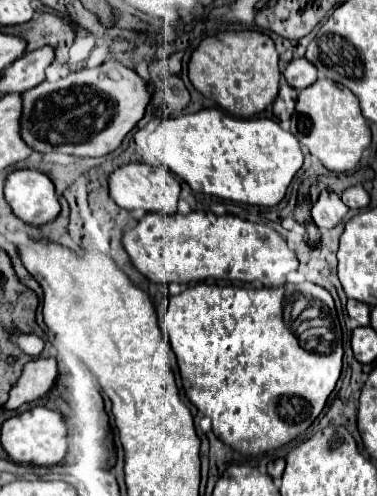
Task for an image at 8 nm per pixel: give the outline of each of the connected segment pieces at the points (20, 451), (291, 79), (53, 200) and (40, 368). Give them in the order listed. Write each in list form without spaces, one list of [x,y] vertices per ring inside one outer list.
[[[33,407],[25,413],[19,413],[7,419],[1,427],[1,445],[7,451],[9,459],[15,463],[51,467],[63,461],[67,453],[67,425],[59,411],[47,407]]]
[[[295,57],[291,59],[291,63],[285,67],[283,71],[287,83],[295,89],[305,89],[309,85],[313,85],[313,81],[317,81],[317,69],[311,61],[307,61],[305,57]]]
[[[11,171],[5,181],[5,199],[13,213],[27,225],[51,223],[61,211],[55,187],[41,171]]]
[[[39,357],[25,363],[17,385],[9,391],[9,401],[5,403],[7,409],[19,409],[23,403],[31,403],[43,397],[57,377],[57,361],[53,357]]]

